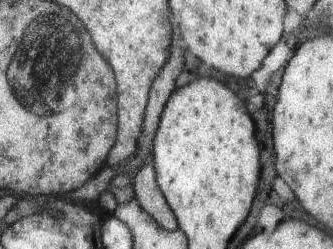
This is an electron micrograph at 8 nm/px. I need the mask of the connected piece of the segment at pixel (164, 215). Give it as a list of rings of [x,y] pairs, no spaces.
[[[151,154],[149,160],[133,176],[132,184],[133,196],[146,214],[149,214],[160,227],[167,231],[178,229],[177,220],[157,187]]]

